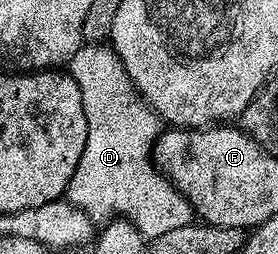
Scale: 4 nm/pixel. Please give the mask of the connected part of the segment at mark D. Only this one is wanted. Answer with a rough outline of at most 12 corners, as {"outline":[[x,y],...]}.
{"outline":[[114,48],[69,62],[87,141],[65,193],[145,238],[192,223],[155,167],[159,115]]}

